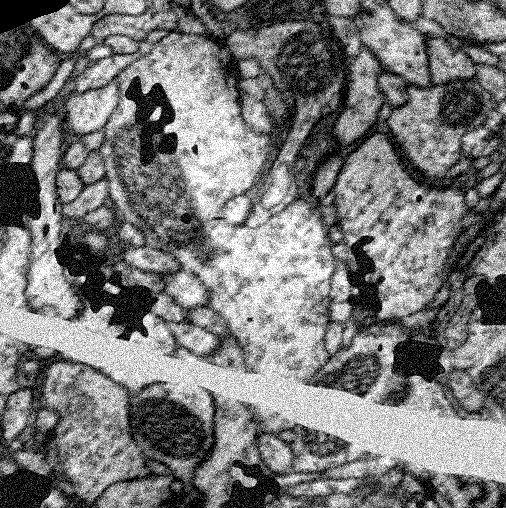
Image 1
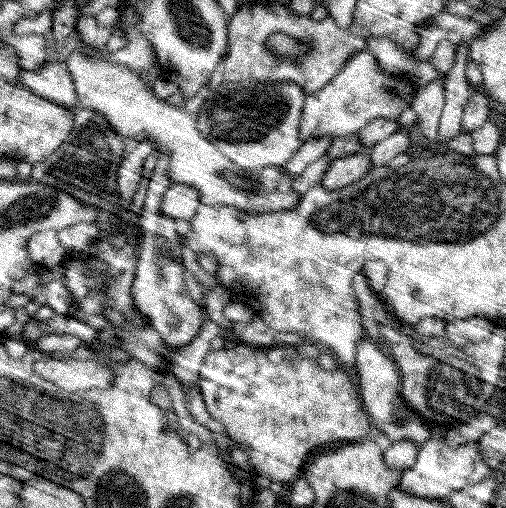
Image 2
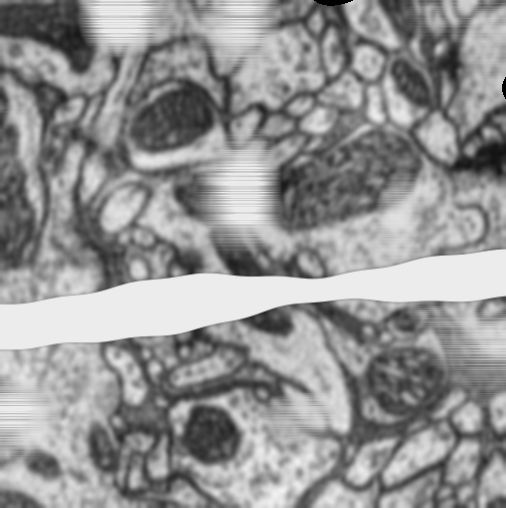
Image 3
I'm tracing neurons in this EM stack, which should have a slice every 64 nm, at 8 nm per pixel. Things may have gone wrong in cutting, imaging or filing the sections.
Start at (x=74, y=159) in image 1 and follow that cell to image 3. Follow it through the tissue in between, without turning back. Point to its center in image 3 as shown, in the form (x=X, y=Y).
(x=373, y=93)

